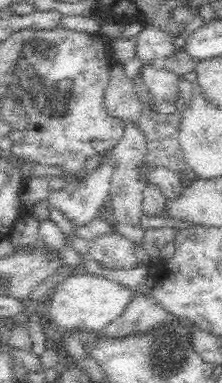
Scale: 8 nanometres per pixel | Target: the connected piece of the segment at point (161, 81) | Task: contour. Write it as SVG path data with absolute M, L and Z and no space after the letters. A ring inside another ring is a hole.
M162 62L145 63L138 73L139 81L147 87L148 93L155 101L174 102L179 91L181 77L165 69Z

